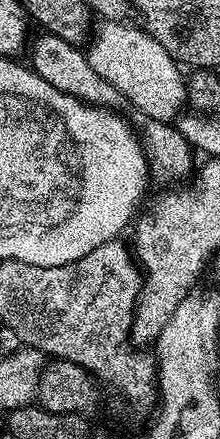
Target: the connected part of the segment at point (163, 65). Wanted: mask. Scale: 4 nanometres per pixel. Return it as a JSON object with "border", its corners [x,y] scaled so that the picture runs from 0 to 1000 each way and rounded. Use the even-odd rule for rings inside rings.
{"border":[[[477,48],[464,59],[418,77],[395,112],[414,153],[432,153],[582,237],[591,230],[618,255],[709,276],[800,278],[850,239],[850,185],[832,166],[823,175],[827,150],[791,139],[741,98],[686,89],[645,66],[559,48]]]}

